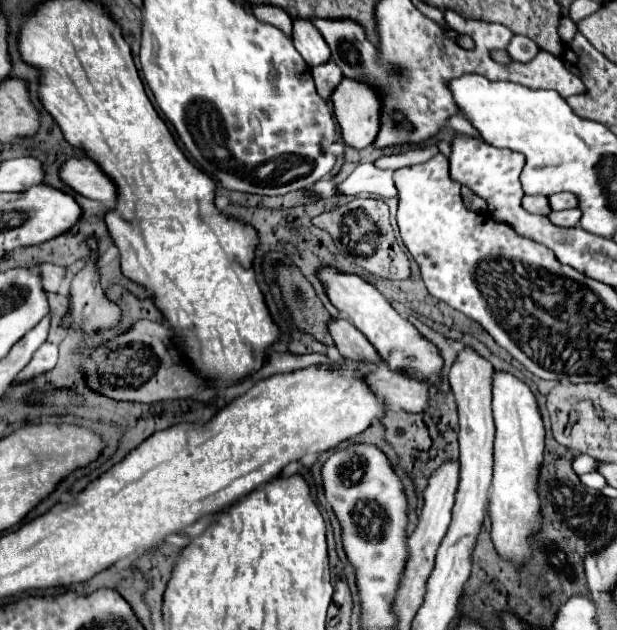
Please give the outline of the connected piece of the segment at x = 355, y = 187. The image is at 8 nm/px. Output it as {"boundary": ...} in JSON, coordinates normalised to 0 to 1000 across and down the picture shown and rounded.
{"boundary":[[[601,259],[582,262],[559,287],[540,297],[540,306],[543,310],[601,306],[614,313],[643,313],[643,300],[637,294],[637,271],[611,268]]]}

